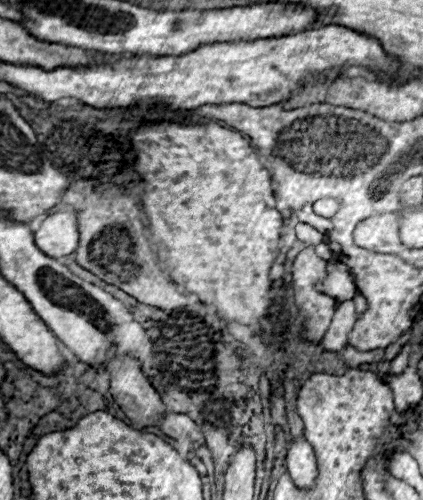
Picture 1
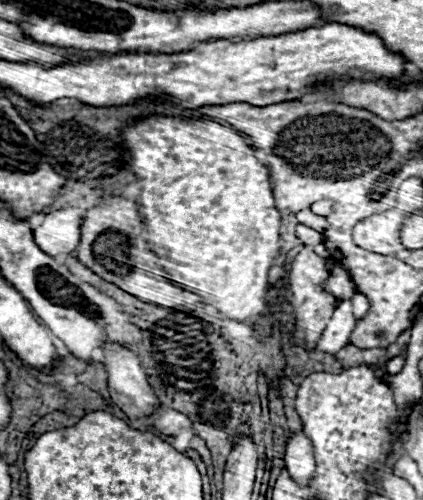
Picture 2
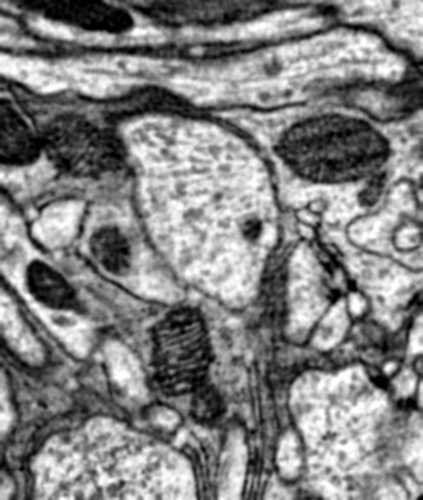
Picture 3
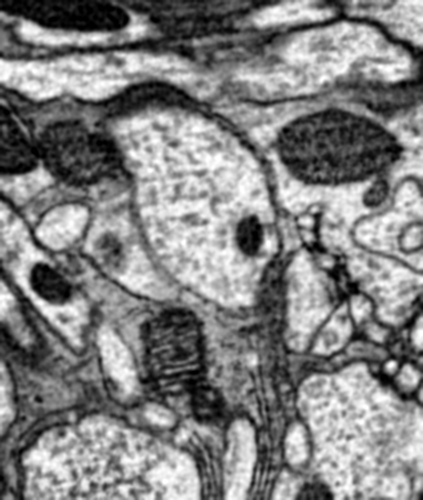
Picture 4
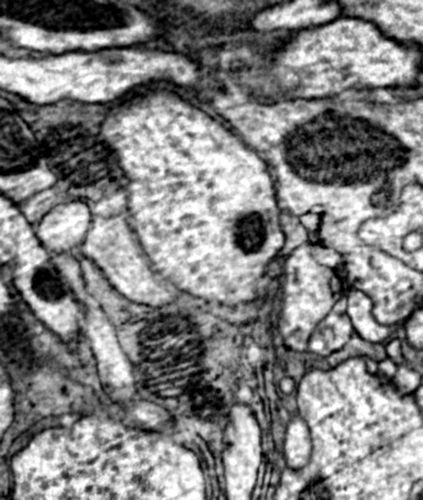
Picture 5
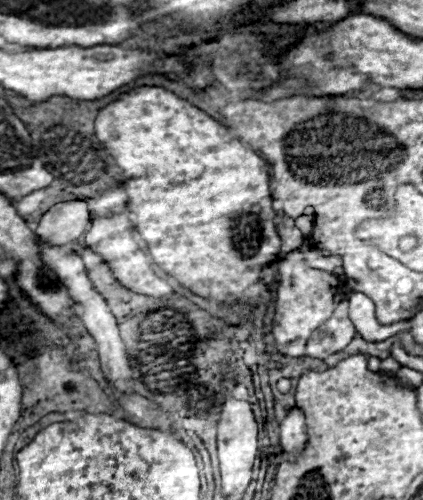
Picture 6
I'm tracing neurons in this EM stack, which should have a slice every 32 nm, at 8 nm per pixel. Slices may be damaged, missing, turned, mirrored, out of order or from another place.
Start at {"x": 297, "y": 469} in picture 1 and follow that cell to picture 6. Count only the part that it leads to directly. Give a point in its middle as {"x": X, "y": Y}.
{"x": 294, "y": 430}

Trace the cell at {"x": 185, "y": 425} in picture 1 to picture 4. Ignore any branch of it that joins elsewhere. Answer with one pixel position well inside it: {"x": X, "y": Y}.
{"x": 154, "y": 414}

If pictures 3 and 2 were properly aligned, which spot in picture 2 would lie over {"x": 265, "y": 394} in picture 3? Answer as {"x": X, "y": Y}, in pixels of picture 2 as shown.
{"x": 272, "y": 397}

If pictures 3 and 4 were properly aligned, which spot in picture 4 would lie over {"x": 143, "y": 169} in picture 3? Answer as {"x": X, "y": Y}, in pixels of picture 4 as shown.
{"x": 145, "y": 174}

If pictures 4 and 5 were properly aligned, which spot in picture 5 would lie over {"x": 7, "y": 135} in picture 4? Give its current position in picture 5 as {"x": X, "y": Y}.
{"x": 11, "y": 136}

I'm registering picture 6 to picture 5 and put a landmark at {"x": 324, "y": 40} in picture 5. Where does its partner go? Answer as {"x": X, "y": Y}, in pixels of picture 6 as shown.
{"x": 330, "y": 38}

